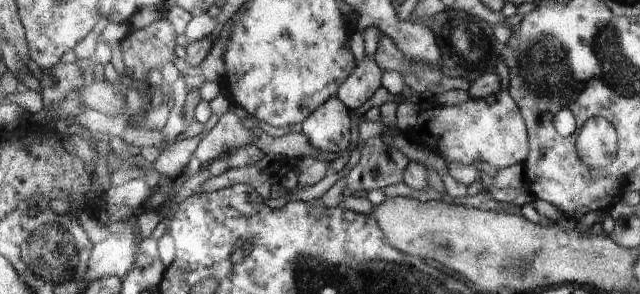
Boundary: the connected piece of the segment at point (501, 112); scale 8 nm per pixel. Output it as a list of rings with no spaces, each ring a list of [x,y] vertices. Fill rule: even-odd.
[[[504,90],[488,98],[469,98],[460,106],[431,104],[428,110],[420,110],[417,115],[417,123],[408,128],[407,137],[422,149],[441,155],[449,163],[473,166],[474,162],[486,162],[499,170],[525,163],[531,150],[523,113],[511,93]]]

